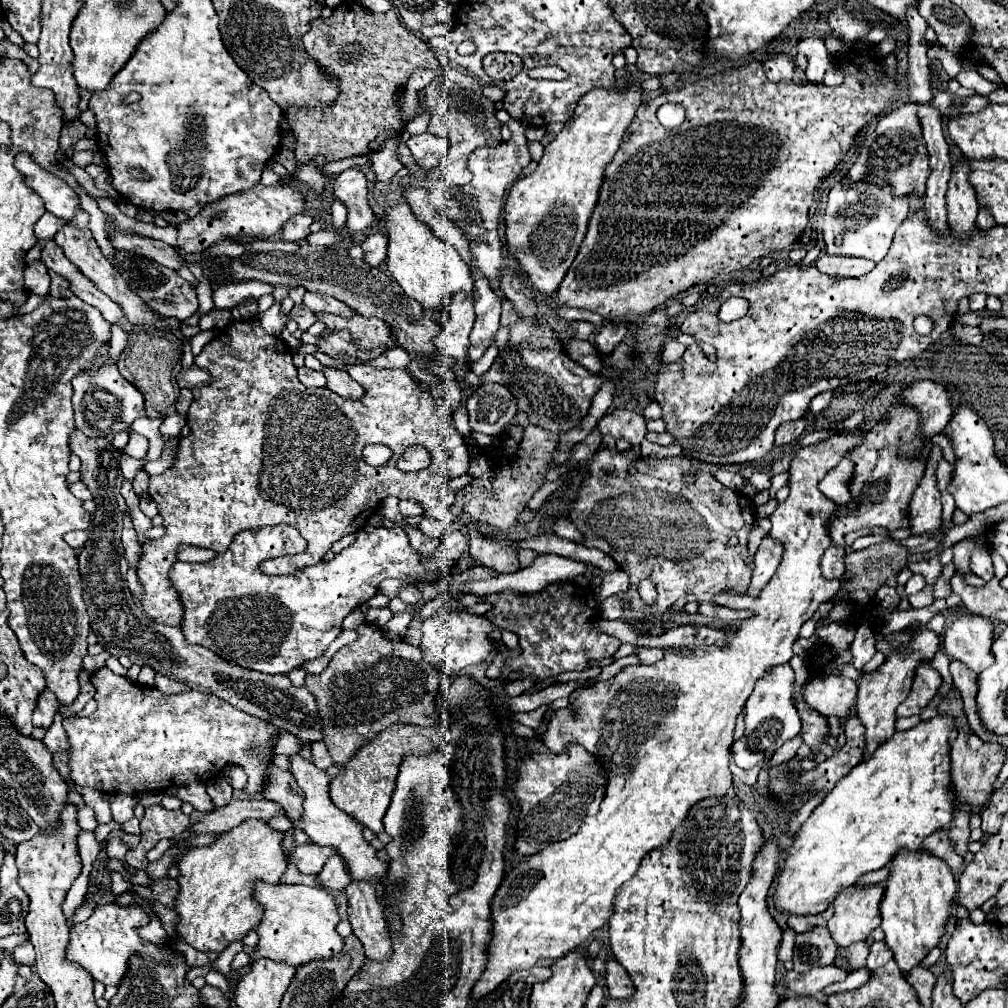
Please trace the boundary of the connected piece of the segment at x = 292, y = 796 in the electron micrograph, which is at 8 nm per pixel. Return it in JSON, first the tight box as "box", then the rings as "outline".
{"box":[261,762,303,818],"outline":[[[269,762],[267,764],[267,784],[265,784],[265,790],[261,790],[261,794],[263,794],[263,798],[281,804],[291,818],[301,816],[303,794],[299,790],[295,778],[291,776],[291,772],[281,770],[279,766]]]}

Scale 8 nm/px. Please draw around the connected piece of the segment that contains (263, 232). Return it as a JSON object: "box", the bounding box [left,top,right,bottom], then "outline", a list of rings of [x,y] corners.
{"box":[177,184,305,254],"outline":[[[285,184],[285,186],[257,186],[247,192],[225,196],[213,204],[207,204],[201,208],[201,212],[193,218],[187,218],[185,222],[177,224],[177,248],[185,250],[187,254],[197,254],[209,250],[213,244],[221,240],[231,240],[237,244],[253,244],[257,240],[269,240],[273,238],[281,226],[295,214],[303,210],[305,196]]]}

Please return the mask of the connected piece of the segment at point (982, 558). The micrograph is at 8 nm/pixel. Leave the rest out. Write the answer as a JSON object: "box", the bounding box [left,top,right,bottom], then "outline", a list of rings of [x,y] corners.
{"box":[971,552,993,582],"outline":[[[973,552],[971,556],[971,572],[983,578],[985,582],[993,580],[993,562],[989,552]]]}

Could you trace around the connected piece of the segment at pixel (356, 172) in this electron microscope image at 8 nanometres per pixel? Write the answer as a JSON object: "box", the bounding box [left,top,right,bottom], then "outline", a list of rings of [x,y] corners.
{"box":[333,168,373,232],"outline":[[[347,168],[337,174],[333,194],[347,206],[347,232],[365,232],[373,222],[373,212],[367,206],[367,178],[359,168]]]}

